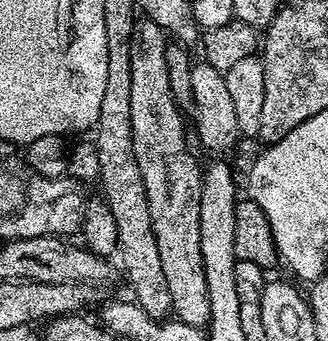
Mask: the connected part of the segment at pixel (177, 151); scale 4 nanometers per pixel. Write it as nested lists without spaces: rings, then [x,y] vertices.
[[[147,18],[137,23],[130,41],[130,126],[133,134],[134,158],[145,182],[146,198],[150,206],[150,222],[154,226],[154,238],[158,242],[158,255],[162,258],[162,271],[166,273],[166,286],[170,290],[175,319],[184,324],[207,325],[210,318],[210,294],[206,294],[206,270],[202,270],[202,241],[198,238],[198,210],[202,206],[202,164],[196,161],[188,149],[184,137],[182,111],[176,105],[170,90],[166,66],[166,50],[169,41],[166,33],[154,21]]]

